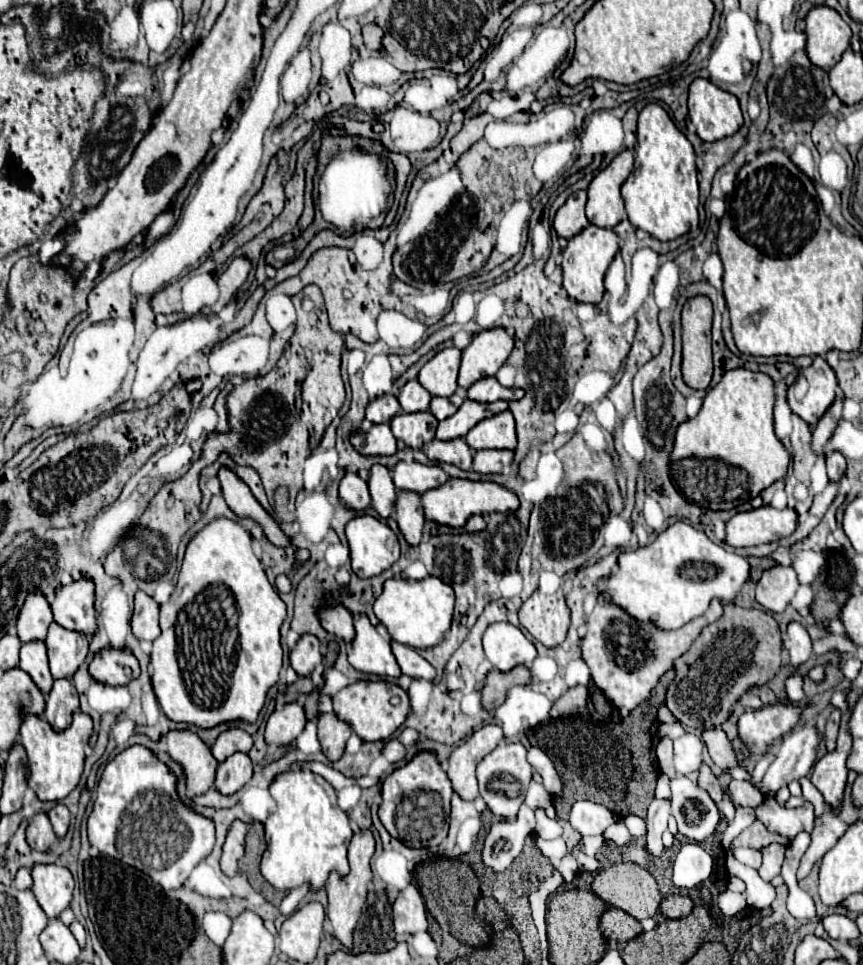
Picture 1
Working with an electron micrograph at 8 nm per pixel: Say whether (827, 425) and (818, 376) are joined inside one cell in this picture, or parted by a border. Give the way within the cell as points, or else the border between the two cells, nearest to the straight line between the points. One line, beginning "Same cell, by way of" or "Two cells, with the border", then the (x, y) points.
Two cells, with the border (812, 428), (817, 425), (820, 418), (830, 409), (830, 406), (839, 395)

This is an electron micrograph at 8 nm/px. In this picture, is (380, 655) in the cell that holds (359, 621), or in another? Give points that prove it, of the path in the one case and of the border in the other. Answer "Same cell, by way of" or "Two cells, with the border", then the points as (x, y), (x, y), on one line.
Same cell, by way of (372, 638)

